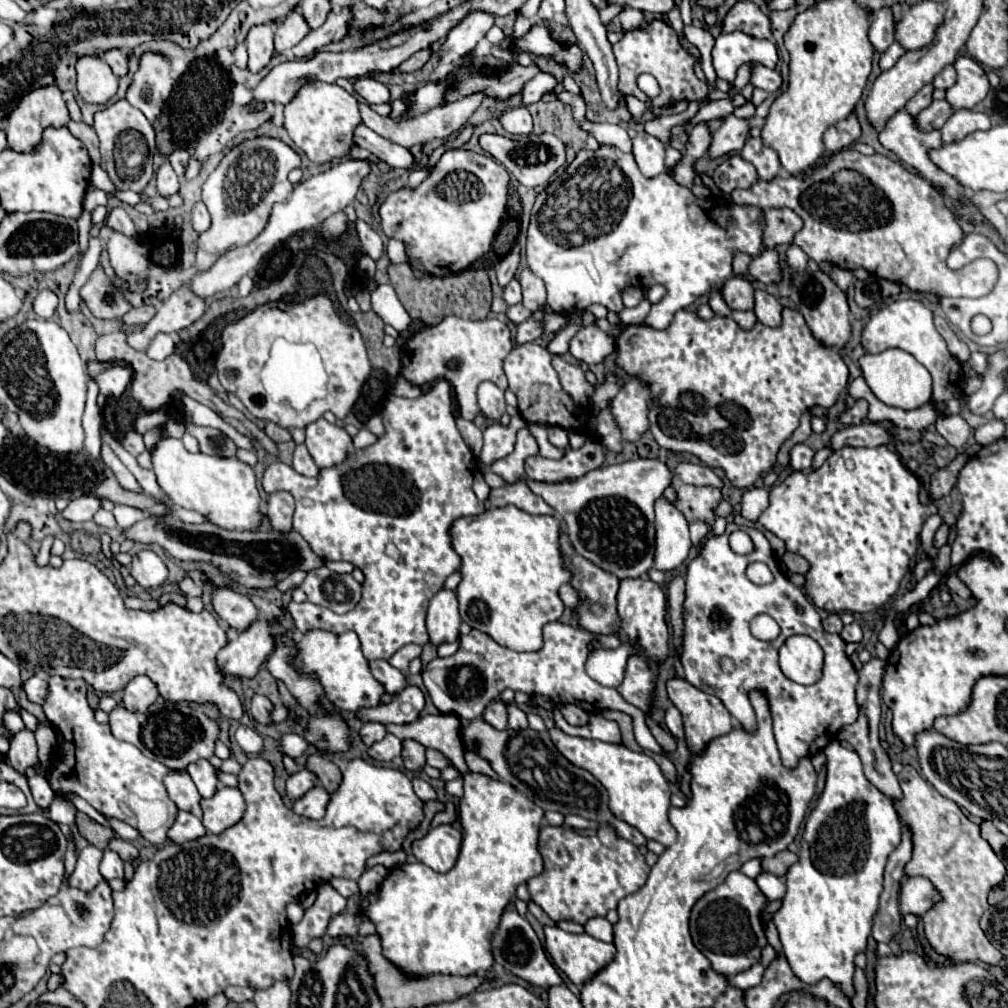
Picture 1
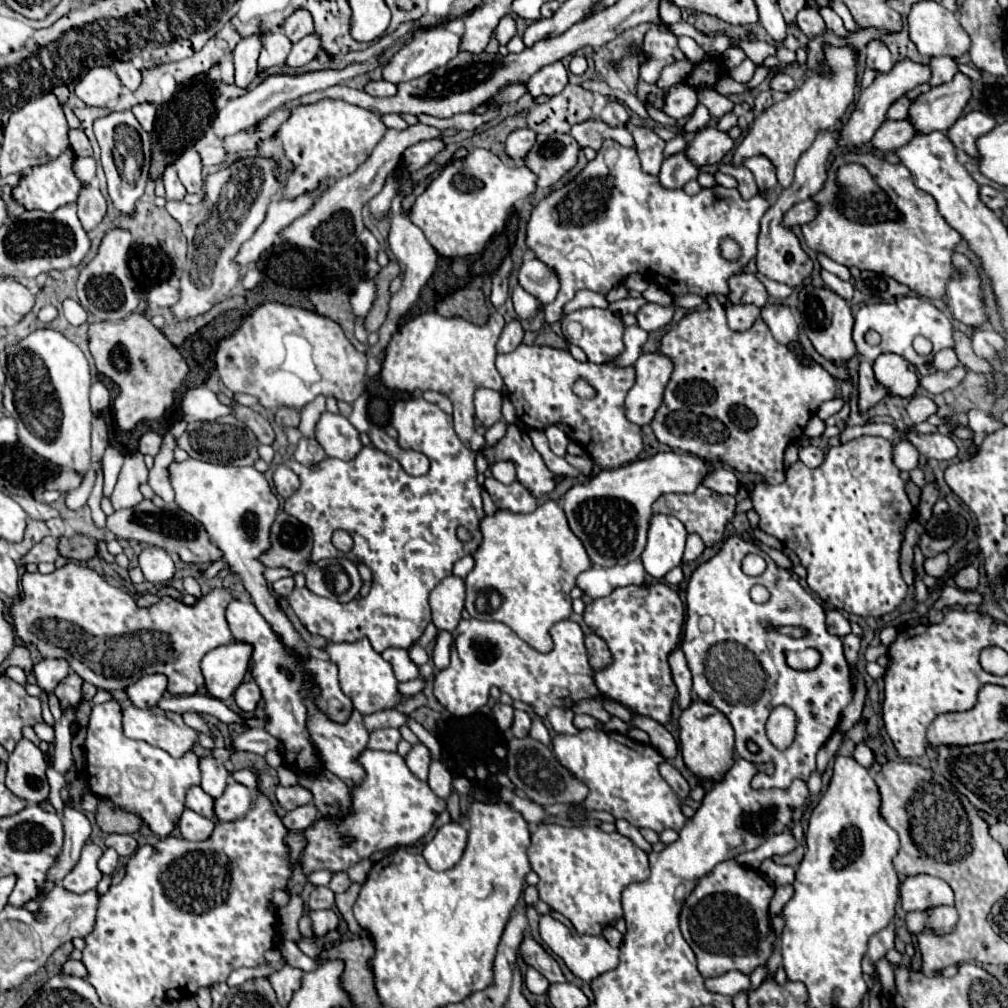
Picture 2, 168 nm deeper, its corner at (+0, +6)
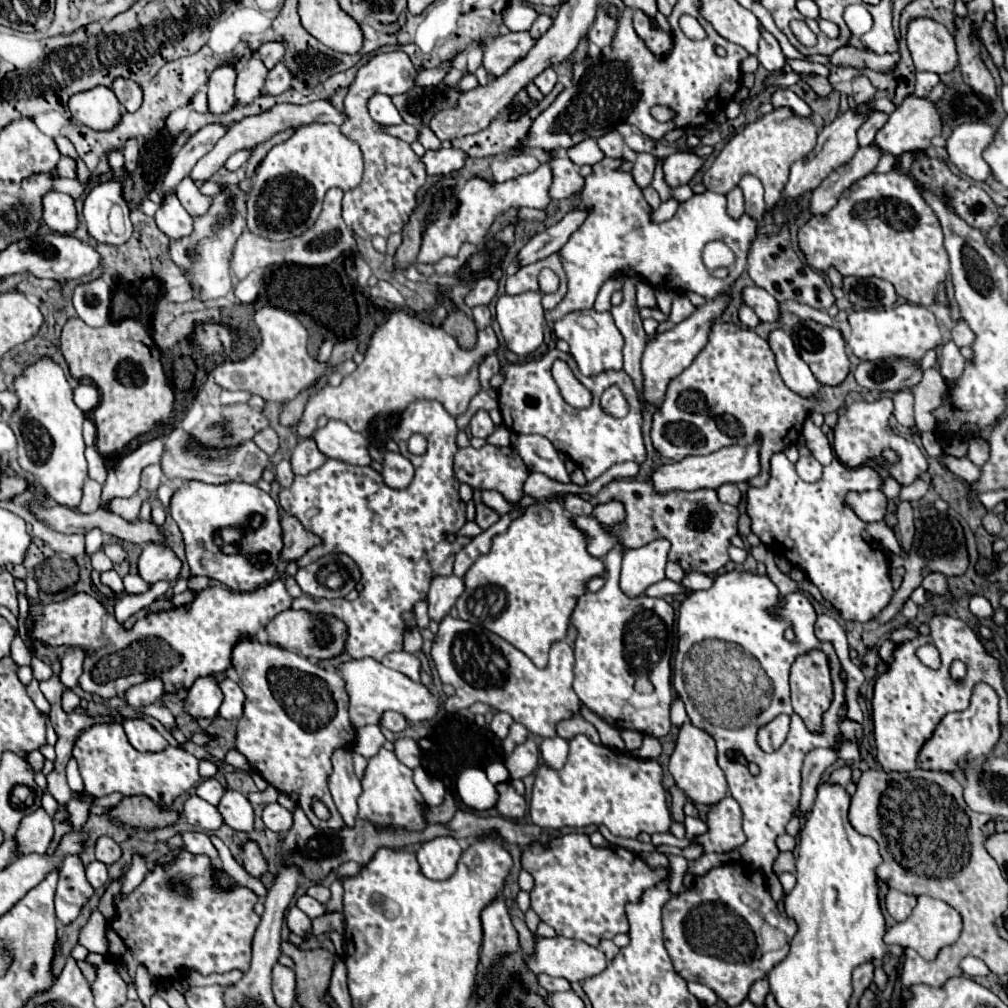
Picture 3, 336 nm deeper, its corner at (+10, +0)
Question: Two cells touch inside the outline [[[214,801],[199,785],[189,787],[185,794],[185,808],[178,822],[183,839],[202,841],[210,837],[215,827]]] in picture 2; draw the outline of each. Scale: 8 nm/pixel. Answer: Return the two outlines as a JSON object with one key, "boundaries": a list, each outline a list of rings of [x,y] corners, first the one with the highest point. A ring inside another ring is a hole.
{"boundaries":[[[[199,785],[189,787],[185,794],[185,808],[213,820],[215,820],[214,801],[215,798],[203,791]]],[[[184,808],[177,827],[180,829],[183,839],[202,841],[210,837],[215,824],[215,820],[208,819],[191,809]]]]}

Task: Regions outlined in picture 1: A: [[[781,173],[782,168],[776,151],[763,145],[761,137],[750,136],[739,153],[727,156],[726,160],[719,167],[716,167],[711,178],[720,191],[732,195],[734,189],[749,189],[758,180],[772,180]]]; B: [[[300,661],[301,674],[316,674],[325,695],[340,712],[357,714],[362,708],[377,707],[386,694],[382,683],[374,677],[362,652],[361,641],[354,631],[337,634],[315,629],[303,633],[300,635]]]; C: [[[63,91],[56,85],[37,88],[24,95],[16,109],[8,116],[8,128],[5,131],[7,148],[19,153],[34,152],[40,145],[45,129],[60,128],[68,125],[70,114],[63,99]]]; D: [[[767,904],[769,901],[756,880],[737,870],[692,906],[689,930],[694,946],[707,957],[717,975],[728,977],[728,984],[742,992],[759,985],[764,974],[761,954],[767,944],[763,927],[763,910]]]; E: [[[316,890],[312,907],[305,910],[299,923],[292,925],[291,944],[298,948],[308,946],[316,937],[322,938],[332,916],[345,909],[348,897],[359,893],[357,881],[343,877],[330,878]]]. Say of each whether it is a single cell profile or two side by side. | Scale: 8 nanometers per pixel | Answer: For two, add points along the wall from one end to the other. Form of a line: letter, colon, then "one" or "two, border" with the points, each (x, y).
A: two, border (739, 153), (755, 169), (759, 179)
B: one
C: one
D: two, border (760, 962), (755, 962), (746, 970), (741, 970), (728, 978)
E: two, border (326, 882), (329, 882), (346, 898)

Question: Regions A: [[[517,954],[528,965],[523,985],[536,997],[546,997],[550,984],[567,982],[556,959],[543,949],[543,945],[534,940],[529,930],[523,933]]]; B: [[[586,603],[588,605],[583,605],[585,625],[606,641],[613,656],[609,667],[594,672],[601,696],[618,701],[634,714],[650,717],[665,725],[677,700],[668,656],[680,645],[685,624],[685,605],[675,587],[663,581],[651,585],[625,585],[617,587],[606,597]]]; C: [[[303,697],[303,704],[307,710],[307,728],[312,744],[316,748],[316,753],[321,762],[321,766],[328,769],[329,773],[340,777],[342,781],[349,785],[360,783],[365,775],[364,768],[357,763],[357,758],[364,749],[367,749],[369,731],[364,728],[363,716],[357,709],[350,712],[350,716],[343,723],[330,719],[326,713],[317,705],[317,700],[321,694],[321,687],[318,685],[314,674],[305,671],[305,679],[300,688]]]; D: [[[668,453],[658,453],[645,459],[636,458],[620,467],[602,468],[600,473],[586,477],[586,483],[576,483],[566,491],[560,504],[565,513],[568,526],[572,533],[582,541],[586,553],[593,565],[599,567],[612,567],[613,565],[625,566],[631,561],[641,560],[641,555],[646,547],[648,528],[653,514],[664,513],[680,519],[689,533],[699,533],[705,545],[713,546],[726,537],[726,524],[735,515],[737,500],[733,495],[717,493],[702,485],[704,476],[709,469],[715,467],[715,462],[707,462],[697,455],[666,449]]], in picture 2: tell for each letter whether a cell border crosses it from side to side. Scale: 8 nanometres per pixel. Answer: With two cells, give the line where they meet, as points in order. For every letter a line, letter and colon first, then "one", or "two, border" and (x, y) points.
A: two, border (528, 965), (535, 968), (550, 983)
B: one
C: one
D: two, border (700, 483), (692, 492), (668, 492), (662, 494), (651, 505), (653, 513)

